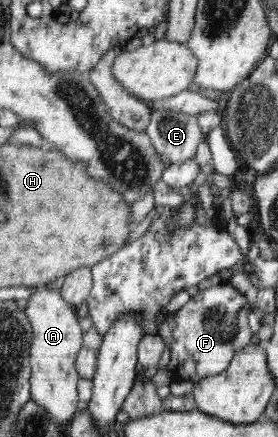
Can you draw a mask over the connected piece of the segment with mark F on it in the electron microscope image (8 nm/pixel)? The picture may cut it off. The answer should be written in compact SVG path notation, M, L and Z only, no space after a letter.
M224 282L198 290L180 309L167 313L157 333L170 349L169 370L177 379L194 384L222 373L238 351L251 343L250 307L246 296L229 282Z

